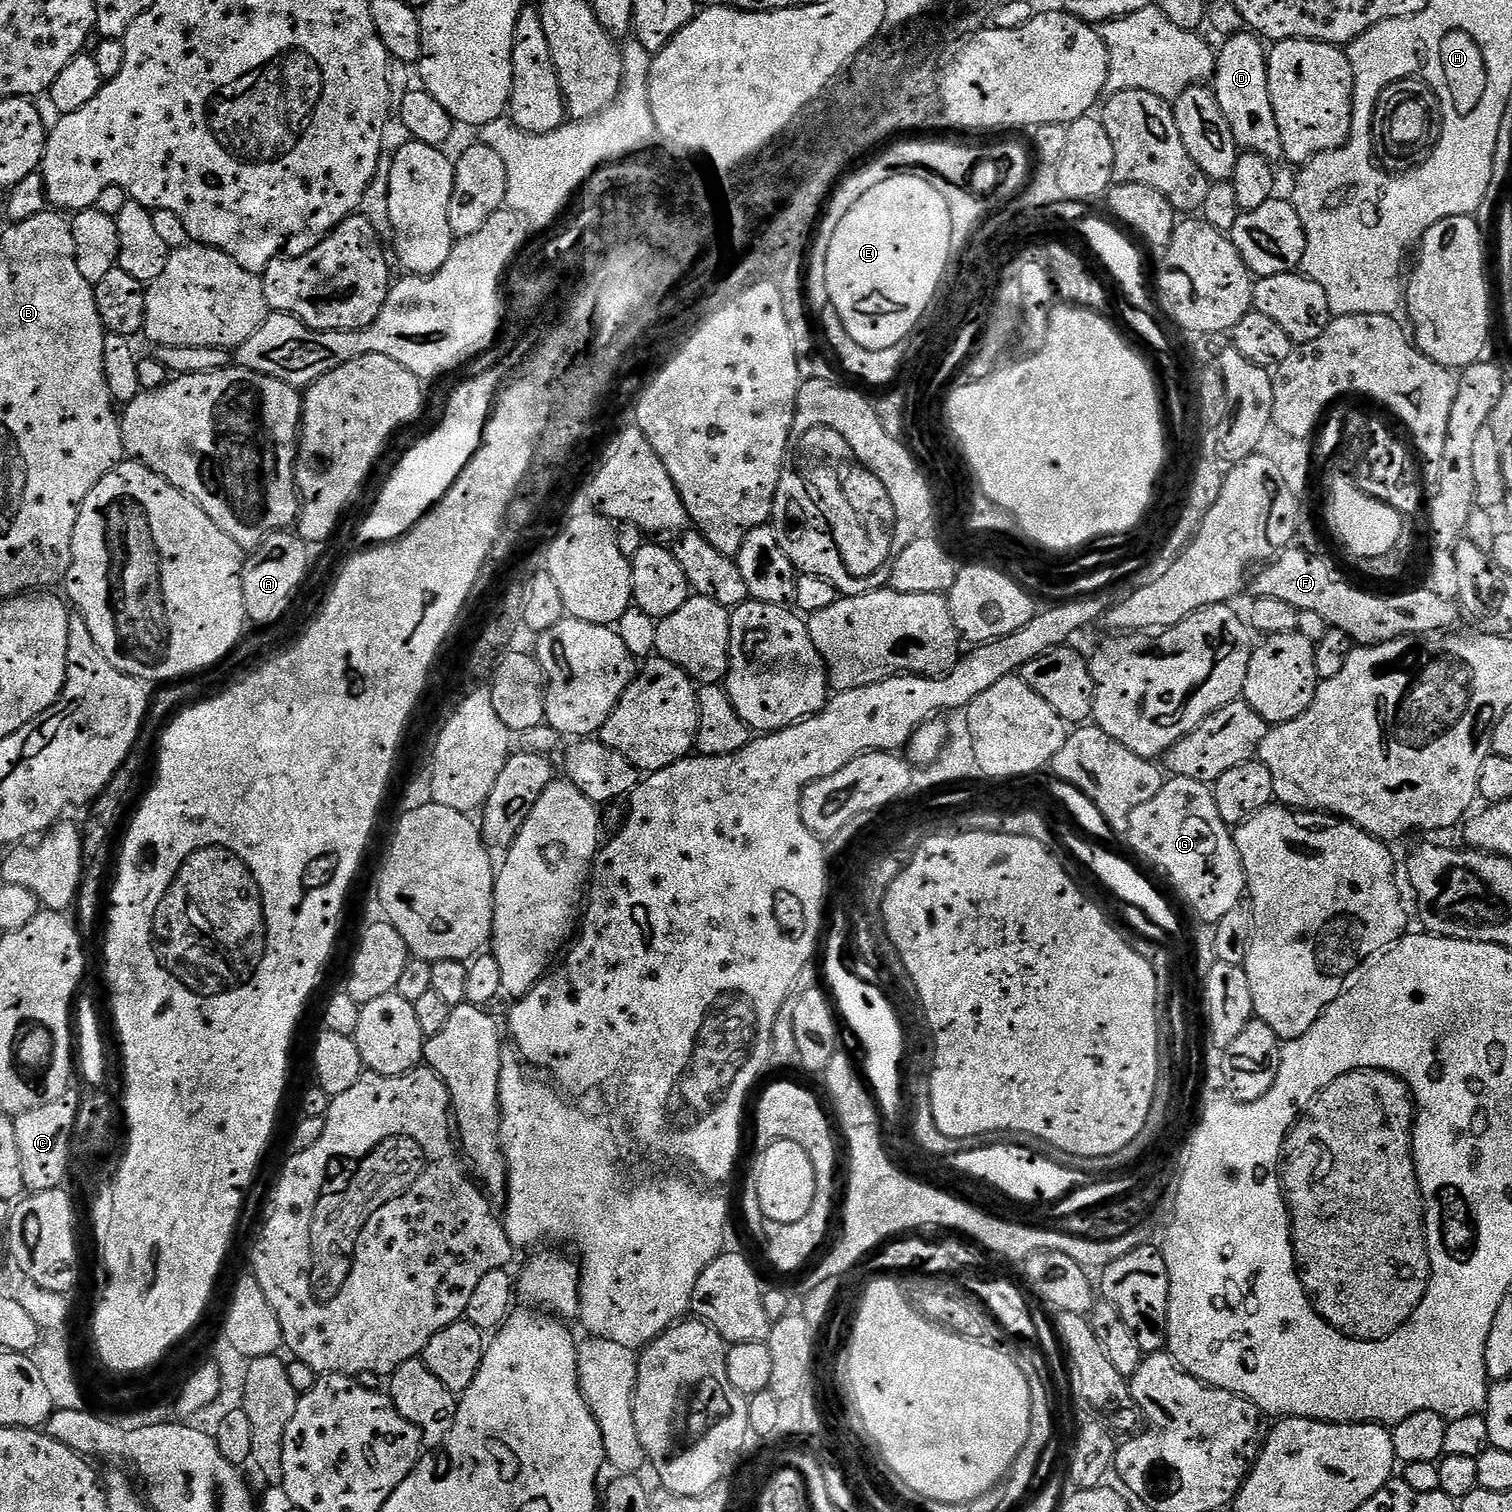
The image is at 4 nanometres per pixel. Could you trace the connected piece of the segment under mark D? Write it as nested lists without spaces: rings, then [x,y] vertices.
[[[1245,30],[1237,36],[1227,37],[1221,44],[1224,45],[1216,52],[1214,91],[1226,122],[1230,122],[1230,130],[1236,139],[1237,148],[1245,152],[1253,152],[1273,162],[1283,161],[1282,138],[1278,134],[1278,122],[1274,118],[1274,106],[1270,102],[1268,93],[1268,57],[1266,48],[1263,48],[1265,45],[1262,43],[1261,37]]]

